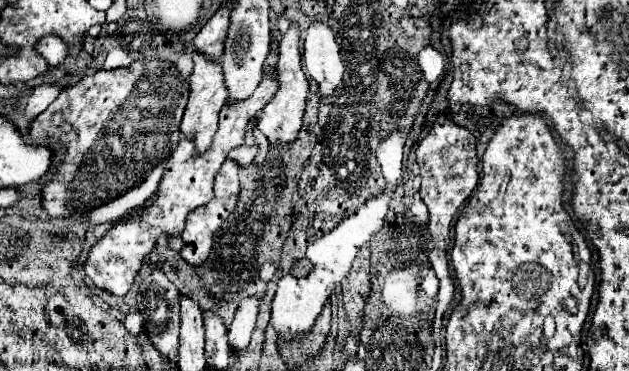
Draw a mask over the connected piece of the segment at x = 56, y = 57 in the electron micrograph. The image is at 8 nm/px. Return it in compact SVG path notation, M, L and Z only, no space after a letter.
M58 36L42 38L36 48L50 62L50 66L58 66L66 58L66 44Z

